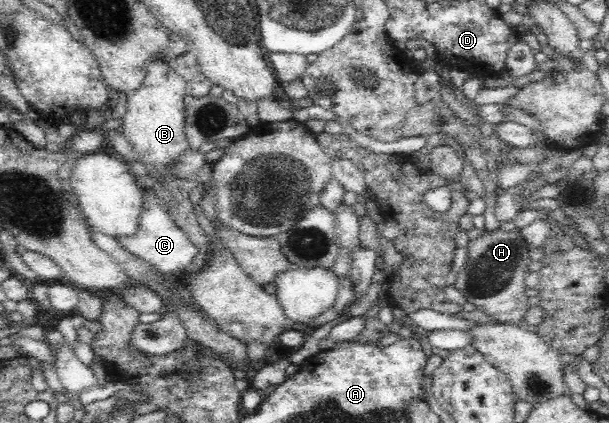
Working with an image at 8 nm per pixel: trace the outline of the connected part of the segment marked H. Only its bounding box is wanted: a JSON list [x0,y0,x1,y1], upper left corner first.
[454,227,533,325]

